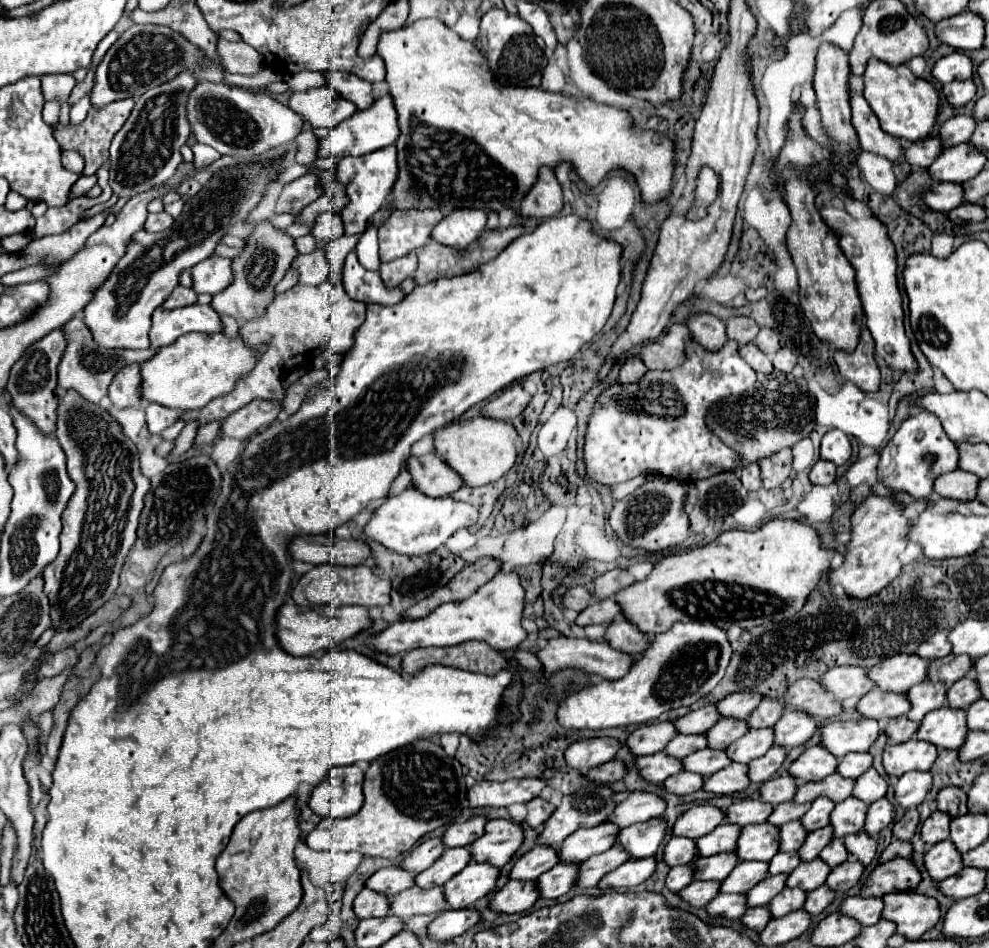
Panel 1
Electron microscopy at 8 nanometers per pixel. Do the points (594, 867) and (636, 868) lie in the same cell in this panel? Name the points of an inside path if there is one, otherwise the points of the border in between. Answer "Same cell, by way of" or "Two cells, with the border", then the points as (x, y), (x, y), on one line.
Two cells, with the border (597, 886), (604, 875), (614, 871), (614, 869), (617, 869), (631, 858)

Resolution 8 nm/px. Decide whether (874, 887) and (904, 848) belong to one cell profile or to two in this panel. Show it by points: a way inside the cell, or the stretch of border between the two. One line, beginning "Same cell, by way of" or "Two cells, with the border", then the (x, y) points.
Two cells, with the border (880, 862), (891, 861), (896, 857), (911, 857)

